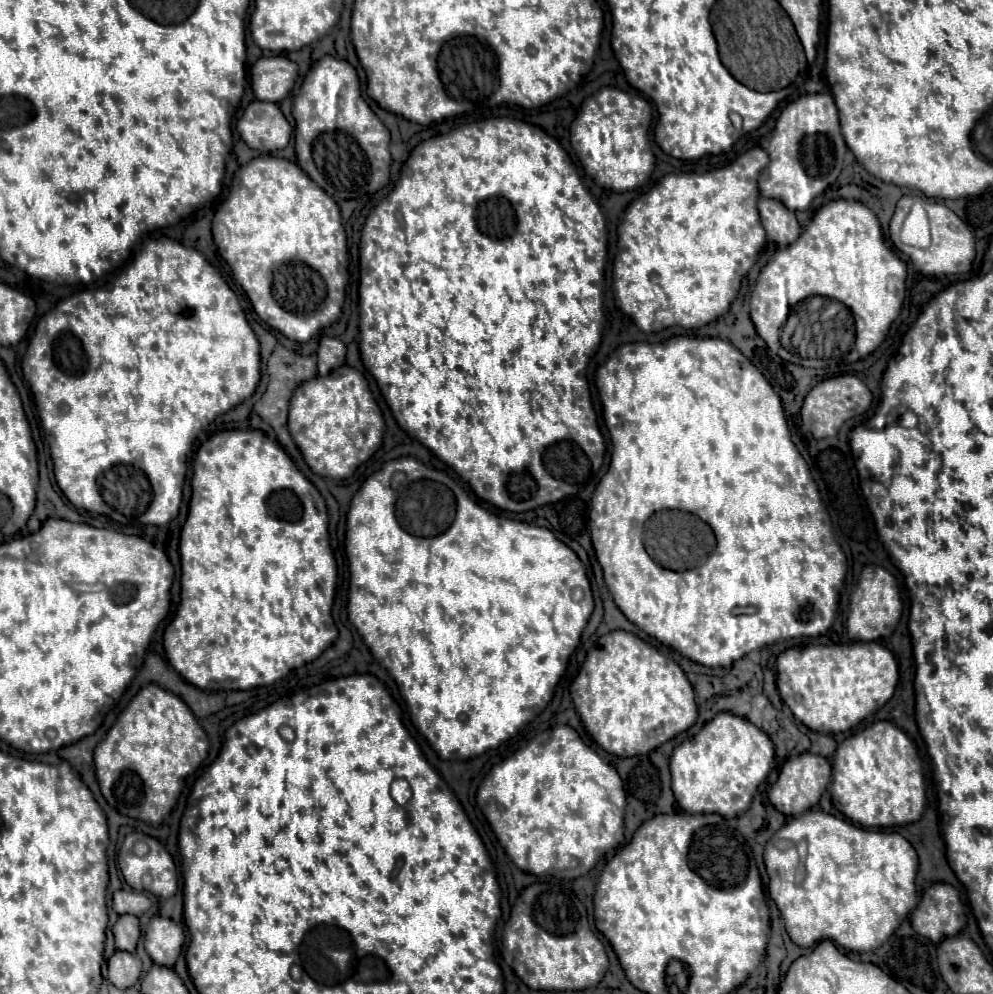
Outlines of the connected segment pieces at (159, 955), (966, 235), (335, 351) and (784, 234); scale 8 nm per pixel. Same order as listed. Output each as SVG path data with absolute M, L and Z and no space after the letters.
M153 916L145 932L145 950L155 964L173 968L181 952L183 940L185 934L179 924L163 916Z
M903 196L899 202L897 202L897 208L895 208L895 214L891 218L891 240L895 244L897 250L901 250L903 254L907 254L913 262L913 266L925 274L925 276L939 276L939 274L967 274L971 270L971 264L973 264L973 258L975 258L975 238L973 234L969 232L967 224L955 214L951 212L945 204L939 204L939 202L923 202L925 210L929 212L929 220L931 220L931 246L927 250L919 250L919 248L913 248L913 246L907 246L899 240L899 232L901 232L901 224L907 216L907 210L909 206L915 202L913 196Z
M321 338L317 350L319 376L327 376L331 370L345 364L345 344L339 338Z
M759 198L759 218L767 232L767 238L781 248L793 244L801 234L795 214L787 210L779 200Z

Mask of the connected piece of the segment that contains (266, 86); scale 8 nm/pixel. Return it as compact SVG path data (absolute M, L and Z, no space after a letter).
M285 56L259 58L251 68L251 86L257 100L281 102L293 88L297 64Z

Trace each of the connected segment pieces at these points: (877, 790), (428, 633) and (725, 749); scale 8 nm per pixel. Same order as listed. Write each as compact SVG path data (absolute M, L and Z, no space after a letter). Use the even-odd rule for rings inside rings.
M875 722L853 734L835 752L829 792L833 806L863 828L889 828L917 822L925 809L925 782L913 742L893 722Z
M407 456L383 464L383 468L373 476L369 476L361 486L361 490L353 496L347 515L345 548L349 560L349 621L363 636L365 644L379 660L379 664L397 682L403 700L407 702L415 728L419 724L419 734L423 734L429 740L429 744L437 750L441 760L467 760L487 750L493 750L501 742L513 738L521 726L525 726L545 710L593 612L593 596L589 582L595 580L592 567L588 571L577 558L577 554L569 546L559 542L553 536L553 532L527 522L517 522L491 514L489 510L479 506L473 498L469 498L469 494L445 472L427 468L419 460ZM575 590L583 590L583 596L575 598L573 594Z
M721 712L691 740L673 750L671 790L679 806L689 814L719 814L723 818L747 812L757 786L767 778L775 762L769 736L749 720Z

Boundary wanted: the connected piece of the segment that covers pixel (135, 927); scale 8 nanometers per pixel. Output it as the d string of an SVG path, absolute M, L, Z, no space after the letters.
M123 914L119 916L119 920L113 926L113 936L115 936L115 948L117 950L127 950L127 952L135 952L137 940L141 936L141 928L139 928L139 918L133 914Z

